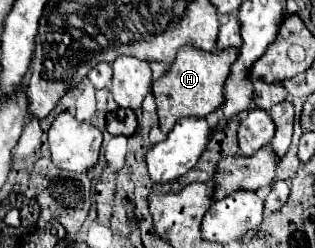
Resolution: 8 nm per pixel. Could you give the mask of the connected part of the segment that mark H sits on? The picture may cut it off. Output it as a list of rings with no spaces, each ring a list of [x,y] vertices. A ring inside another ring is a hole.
[[[182,47],[178,51],[176,61],[172,67],[156,81],[152,81],[152,91],[156,95],[158,105],[158,117],[160,117],[160,129],[164,133],[170,133],[178,119],[182,117],[206,117],[214,109],[218,109],[224,103],[224,87],[226,77],[230,77],[230,67],[238,57],[238,49],[226,49],[226,51],[198,51],[196,47]]]

